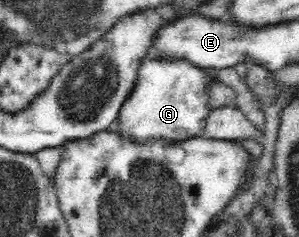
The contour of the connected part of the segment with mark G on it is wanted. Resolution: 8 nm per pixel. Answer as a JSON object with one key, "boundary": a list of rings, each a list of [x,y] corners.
{"boundary":[[[157,47],[145,57],[140,67],[133,92],[124,101],[117,115],[117,135],[129,145],[138,148],[152,148],[153,145],[172,146],[196,137],[206,137],[206,125],[215,109],[211,105],[211,86],[216,83],[216,79],[211,71],[191,63],[187,58],[161,54]]]}

